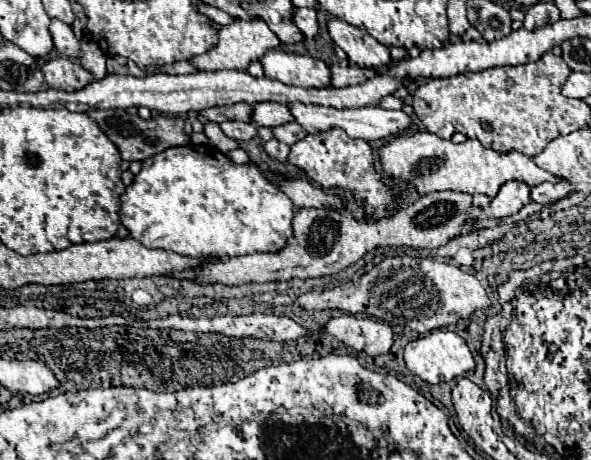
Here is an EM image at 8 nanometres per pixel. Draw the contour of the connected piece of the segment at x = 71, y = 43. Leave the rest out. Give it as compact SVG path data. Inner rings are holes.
M53 19L51 21L51 35L53 35L53 43L55 43L55 49L71 59L79 59L81 55L81 47L79 47L79 39L73 35L71 27L65 25L63 21L59 19Z

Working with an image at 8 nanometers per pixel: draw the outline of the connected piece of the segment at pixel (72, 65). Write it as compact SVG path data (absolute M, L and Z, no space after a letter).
M65 57L45 61L41 65L41 71L49 87L63 89L63 91L77 91L79 87L85 87L87 83L91 83L91 79L95 79L77 61L71 61Z

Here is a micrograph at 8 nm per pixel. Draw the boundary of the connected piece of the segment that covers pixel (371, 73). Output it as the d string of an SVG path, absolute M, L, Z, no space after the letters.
M333 65L331 73L333 73L333 77L331 77L333 87L349 87L349 85L361 85L361 83L365 83L367 79L375 77L375 73L379 73L379 69Z

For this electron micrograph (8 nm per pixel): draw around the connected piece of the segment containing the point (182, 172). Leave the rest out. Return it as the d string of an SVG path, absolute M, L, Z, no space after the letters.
M211 145L169 147L141 163L141 171L119 197L119 221L149 249L165 249L197 259L225 259L251 253L277 253L293 237L293 203L253 165L237 165Z

